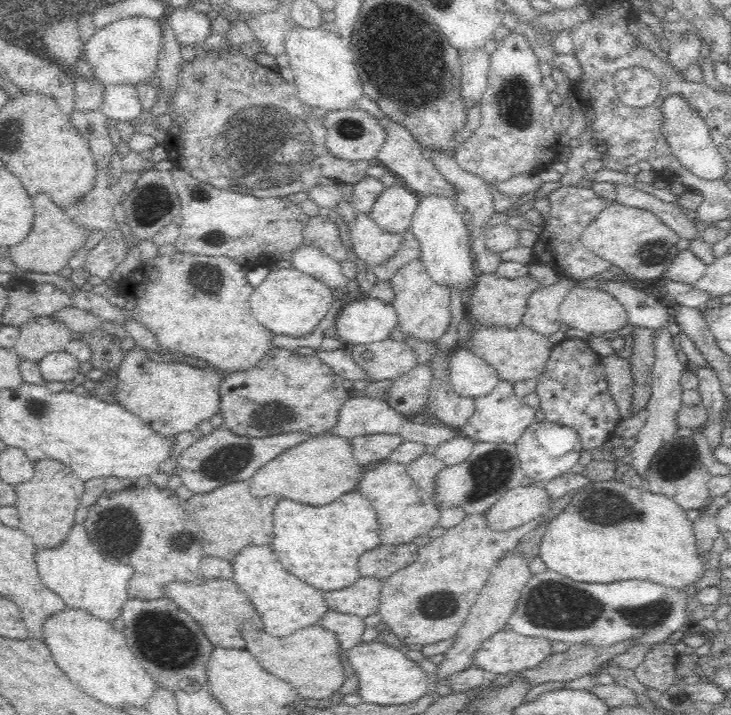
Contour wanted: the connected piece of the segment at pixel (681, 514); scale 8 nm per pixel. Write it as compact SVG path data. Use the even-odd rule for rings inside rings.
M618 478L608 481L588 481L583 487L579 488L576 498L570 500L570 504L564 508L562 514L558 516L551 516L552 520L547 522L546 534L542 537L539 546L539 556L546 563L546 567L553 572L561 574L566 578L570 578L575 582L584 582L587 584L610 584L610 582L620 582L624 578L632 580L642 580L644 582L652 582L653 584L660 584L665 588L674 588L675 590L686 590L688 586L697 586L707 574L709 564L706 558L701 558L698 555L698 545L696 545L696 537L694 537L693 522L689 520L684 510L676 505L672 498L667 498L662 494L652 494L647 487L630 487L622 483Z

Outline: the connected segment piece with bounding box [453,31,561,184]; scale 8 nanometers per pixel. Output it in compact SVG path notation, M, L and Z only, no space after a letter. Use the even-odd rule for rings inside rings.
M510 31L510 33L504 37L501 41L497 41L496 51L490 56L490 69L488 69L487 74L487 88L483 93L480 105L481 122L477 129L473 132L473 135L466 141L460 144L458 150L454 150L454 160L458 164L459 168L462 168L465 172L470 172L489 183L495 184L499 182L504 182L513 176L518 176L520 174L537 174L539 171L544 171L546 168L551 167L553 162L559 158L559 151L561 149L557 138L557 132L552 126L552 116L555 112L556 106L550 101L549 92L544 87L543 76L540 73L540 61L534 54L533 49L529 46L527 38L523 34L518 34L518 32Z

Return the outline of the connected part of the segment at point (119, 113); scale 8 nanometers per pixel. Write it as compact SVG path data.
M106 86L101 111L112 121L135 123L143 116L141 101L135 86Z

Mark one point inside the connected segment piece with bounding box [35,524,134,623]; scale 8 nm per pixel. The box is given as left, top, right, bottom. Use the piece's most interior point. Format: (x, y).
(75, 570)

